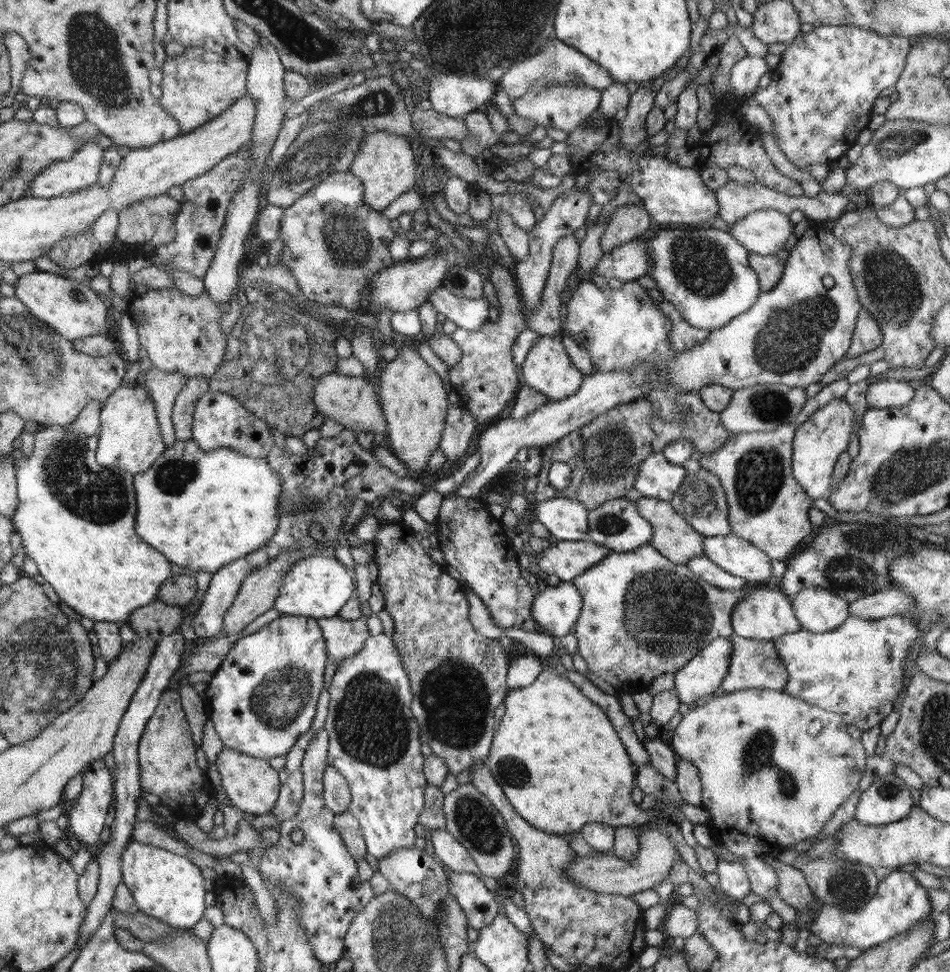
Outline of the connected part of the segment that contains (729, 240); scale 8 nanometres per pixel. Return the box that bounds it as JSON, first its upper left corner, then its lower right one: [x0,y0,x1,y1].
[646,226,761,330]

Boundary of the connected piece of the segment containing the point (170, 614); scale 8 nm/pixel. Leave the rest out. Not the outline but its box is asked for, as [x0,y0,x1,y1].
[128,601,184,641]

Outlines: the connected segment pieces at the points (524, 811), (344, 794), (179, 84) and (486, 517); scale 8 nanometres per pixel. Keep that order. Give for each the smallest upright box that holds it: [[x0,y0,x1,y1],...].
[[485,667,660,835],[323,766,351,815],[159,48,248,133],[434,497,542,633]]

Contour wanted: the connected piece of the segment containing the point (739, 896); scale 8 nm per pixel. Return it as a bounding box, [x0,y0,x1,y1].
[716,860,750,902]

